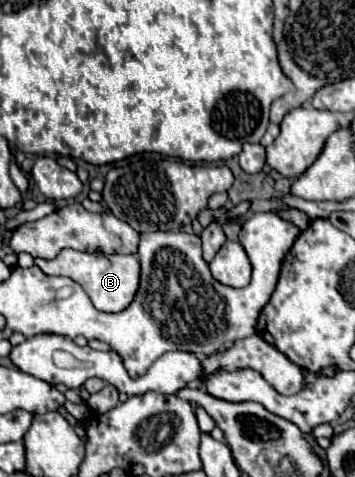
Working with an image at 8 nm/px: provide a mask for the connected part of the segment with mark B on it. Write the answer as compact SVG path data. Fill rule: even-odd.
M65 248L53 260L37 258L35 264L49 276L67 276L83 286L93 306L101 312L121 312L135 298L139 286L139 260L135 254L103 254L103 252L79 252Z

